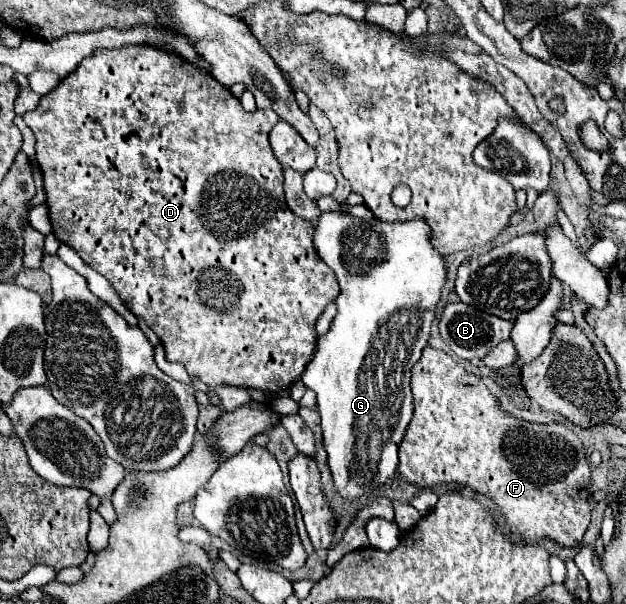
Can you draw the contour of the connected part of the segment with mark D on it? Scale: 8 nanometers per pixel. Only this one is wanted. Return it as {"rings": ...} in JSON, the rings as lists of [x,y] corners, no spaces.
{"rings":[[[133,45],[95,51],[77,67],[77,71],[61,79],[51,93],[41,97],[39,105],[25,113],[23,119],[37,137],[35,161],[43,171],[47,193],[45,205],[49,209],[55,237],[73,247],[89,267],[101,273],[111,287],[115,287],[125,307],[137,319],[143,319],[145,325],[161,339],[167,361],[181,363],[191,377],[201,379],[207,387],[233,385],[265,393],[281,393],[291,389],[307,363],[313,359],[317,341],[315,321],[339,295],[339,285],[333,271],[319,259],[319,253],[315,251],[315,225],[295,217],[285,203],[283,167],[269,145],[269,131],[279,121],[279,115],[263,109],[247,113],[227,87],[223,87],[217,79],[211,79],[207,69],[201,69],[175,53],[153,49],[151,45]]]}

